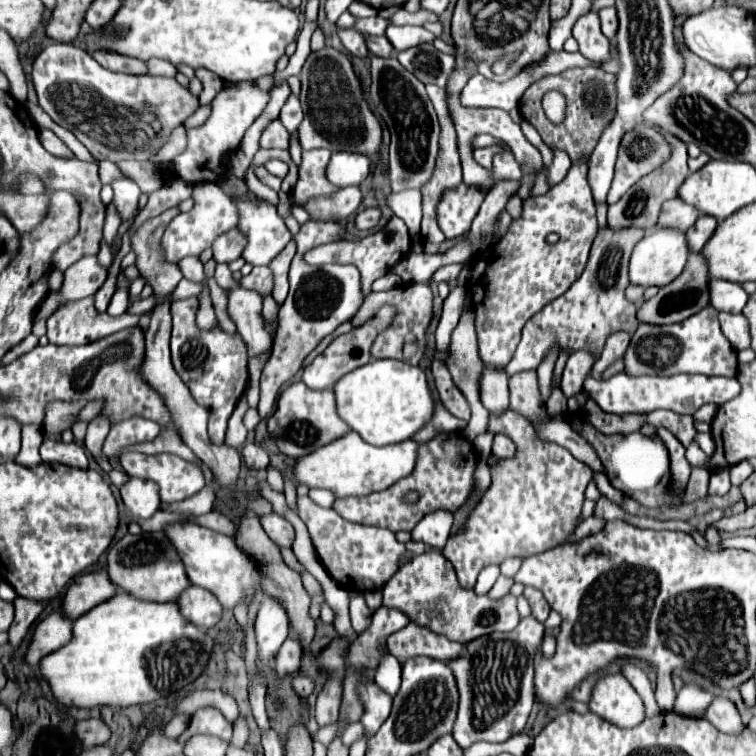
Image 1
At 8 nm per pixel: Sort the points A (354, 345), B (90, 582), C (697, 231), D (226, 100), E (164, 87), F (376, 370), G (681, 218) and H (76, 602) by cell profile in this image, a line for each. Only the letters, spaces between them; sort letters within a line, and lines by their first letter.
A
B H
C
D
E
F
G

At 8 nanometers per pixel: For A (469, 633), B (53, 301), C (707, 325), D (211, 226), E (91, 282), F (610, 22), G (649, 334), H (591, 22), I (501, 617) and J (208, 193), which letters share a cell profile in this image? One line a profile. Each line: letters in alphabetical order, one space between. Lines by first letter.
A I
B E
C G
D J
F
H

